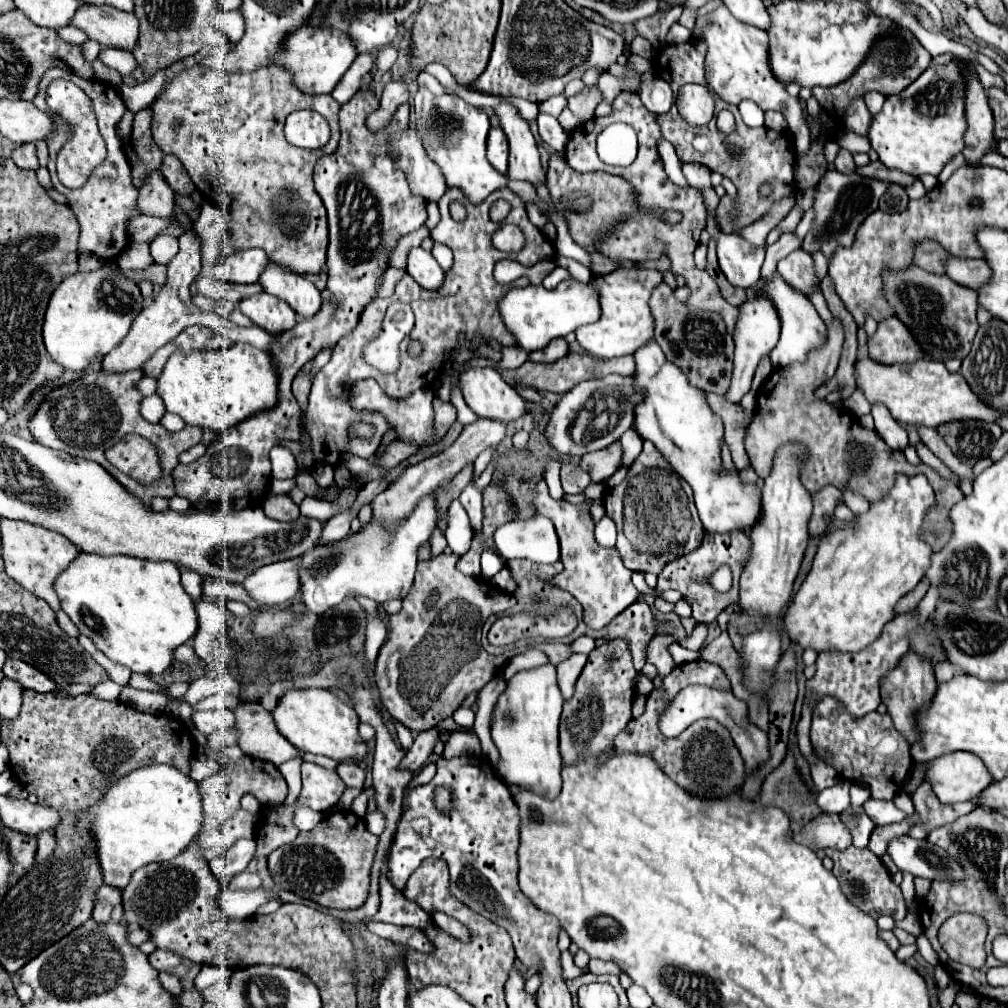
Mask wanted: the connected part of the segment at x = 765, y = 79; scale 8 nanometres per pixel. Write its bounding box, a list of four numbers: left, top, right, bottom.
[704,6,810,154]

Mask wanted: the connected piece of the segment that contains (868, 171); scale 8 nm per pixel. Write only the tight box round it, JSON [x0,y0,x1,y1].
[856,162,918,186]

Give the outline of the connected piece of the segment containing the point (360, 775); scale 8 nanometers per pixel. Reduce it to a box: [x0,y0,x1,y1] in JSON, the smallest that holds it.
[336,764,364,788]

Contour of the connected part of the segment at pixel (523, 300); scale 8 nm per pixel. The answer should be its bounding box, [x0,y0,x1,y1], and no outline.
[498,278,602,352]

